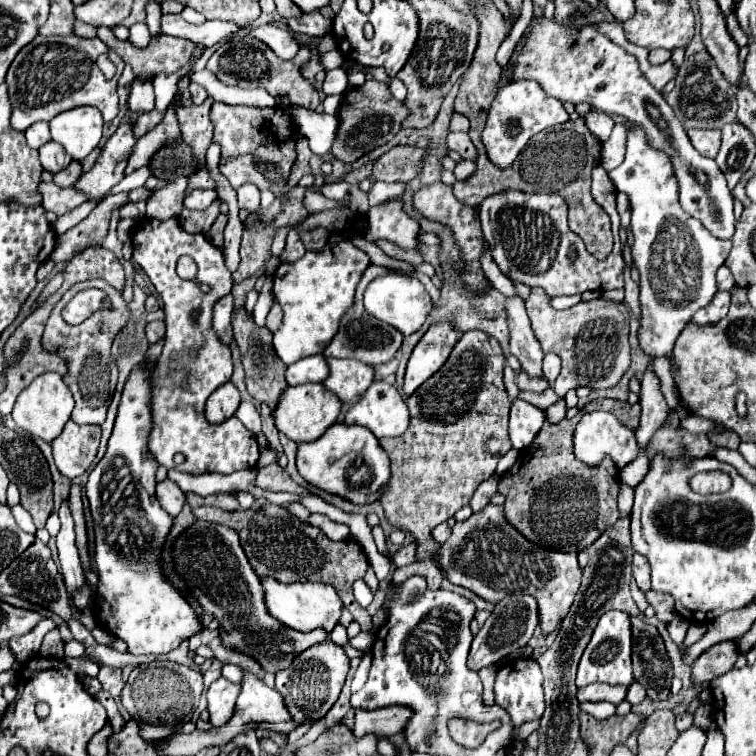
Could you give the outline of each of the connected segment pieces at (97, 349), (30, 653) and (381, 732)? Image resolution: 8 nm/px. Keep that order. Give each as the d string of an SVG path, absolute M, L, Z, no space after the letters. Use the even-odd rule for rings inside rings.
M102 279L76 283L56 303L56 307L54 307L54 311L52 311L52 315L50 315L48 323L46 323L44 335L42 335L42 347L46 351L50 351L50 353L58 353L70 365L68 373L62 379L70 387L70 391L74 395L74 401L76 401L76 407L72 411L72 419L76 423L90 423L90 425L102 425L104 423L106 411L108 411L108 405L112 401L112 395L114 395L114 389L116 389L116 381L118 381L118 367L116 367L114 357L110 355L110 347L112 347L114 337L128 325L128 321L130 321L128 303L124 303L122 295L114 287L110 287L106 281L102 281ZM86 287L98 287L98 289L106 291L108 297L114 301L114 307L112 307L112 311L100 309L92 317L88 317L84 323L72 327L68 323L64 323L60 313L62 313L64 305L78 291L82 291Z
M42 619L33 629L32 633L26 633L22 637L14 637L14 641L8 641L8 649L16 655L16 661L24 665L28 659L32 659L38 653L44 636L48 631L56 628L50 619Z
M382 707L374 711L356 711L354 737L364 737L368 733L378 737L392 737L400 733L410 721L412 711L406 707Z

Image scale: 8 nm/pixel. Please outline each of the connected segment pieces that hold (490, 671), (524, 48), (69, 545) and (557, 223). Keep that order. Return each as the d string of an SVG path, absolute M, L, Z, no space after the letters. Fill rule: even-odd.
M486 667L486 669L480 669L478 675L482 679L482 685L484 685L484 705L494 705L496 699L494 699L494 677L496 677L496 667Z
M542 17L534 23L526 41L516 47L512 61L512 79L534 79L550 97L572 103L588 101L595 111L604 111L610 116L616 113L632 125L642 127L650 145L654 145L654 149L664 149L674 165L682 209L696 217L714 237L732 239L736 219L732 209L732 193L726 187L724 173L718 169L714 159L702 157L692 147L686 131L682 125L678 125L678 119L662 93L658 93L638 69L636 57L614 45L592 25L564 31L554 19L548 21Z
M68 501L62 503L60 511L58 511L62 529L56 535L56 545L58 545L58 559L60 559L60 569L66 581L68 591L76 591L78 587L84 585L84 571L80 565L80 557L78 557L78 549L74 545L74 521L68 509Z
M602 167L592 169L592 197L610 215L614 238L612 253L606 259L596 259L590 255L578 235L568 229L568 205L562 197L546 193L522 193L522 191L502 191L498 195L486 197L478 209L484 237L490 245L492 259L500 271L528 287L540 287L550 297L556 295L576 295L584 291L604 291L624 287L624 259L620 251L618 225L620 217L616 211L616 189ZM570 249L576 249L576 259L570 259Z

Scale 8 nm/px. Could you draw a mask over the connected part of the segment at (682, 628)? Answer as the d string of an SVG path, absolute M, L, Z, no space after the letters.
M676 615L676 617L666 625L666 629L668 629L670 639L672 639L676 645L680 645L680 643L684 641L684 637L686 637L686 621L684 621L680 615Z

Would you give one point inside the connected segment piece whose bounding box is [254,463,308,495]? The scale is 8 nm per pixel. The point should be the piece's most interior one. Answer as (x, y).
(272, 477)

